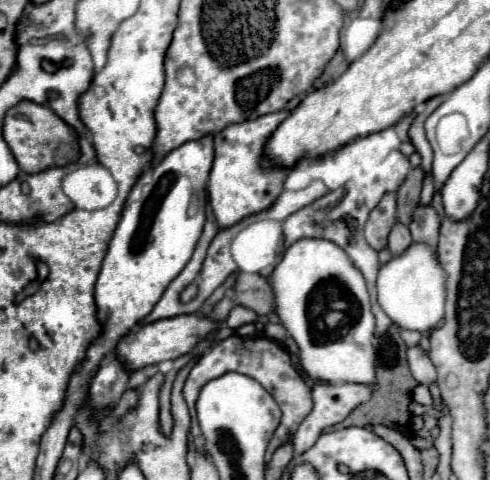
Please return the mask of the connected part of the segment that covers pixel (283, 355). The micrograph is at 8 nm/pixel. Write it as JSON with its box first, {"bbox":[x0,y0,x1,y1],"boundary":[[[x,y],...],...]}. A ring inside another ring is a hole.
{"bbox":[184,335,312,463],"boundary":[[[232,335],[220,343],[216,343],[216,347],[208,349],[206,353],[200,355],[200,359],[196,361],[196,365],[192,367],[188,379],[186,379],[186,385],[184,385],[184,399],[190,407],[190,415],[192,415],[192,427],[190,427],[190,435],[194,439],[194,445],[198,451],[204,451],[204,437],[202,437],[202,431],[198,427],[198,421],[196,421],[196,409],[194,409],[194,403],[196,403],[196,397],[198,397],[198,391],[202,389],[204,383],[208,383],[210,379],[216,379],[228,371],[236,371],[236,373],[244,373],[252,379],[256,379],[274,399],[276,403],[280,405],[282,409],[282,421],[268,445],[268,451],[266,451],[266,463],[270,461],[272,453],[286,441],[288,433],[290,431],[296,431],[298,425],[302,423],[302,419],[310,413],[312,409],[312,391],[310,387],[302,381],[300,373],[292,367],[292,359],[288,355],[288,351],[272,341],[272,339],[264,339],[264,337],[240,337],[240,335]]]}

